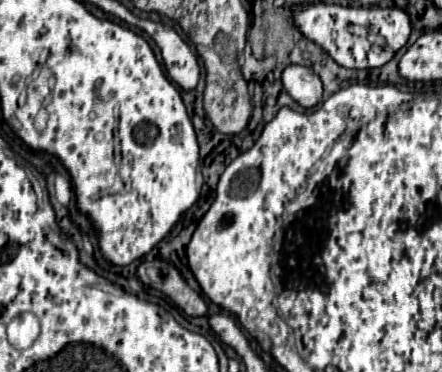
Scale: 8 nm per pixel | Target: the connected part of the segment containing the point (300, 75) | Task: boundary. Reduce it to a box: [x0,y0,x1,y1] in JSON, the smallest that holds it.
[282,65,322,109]

